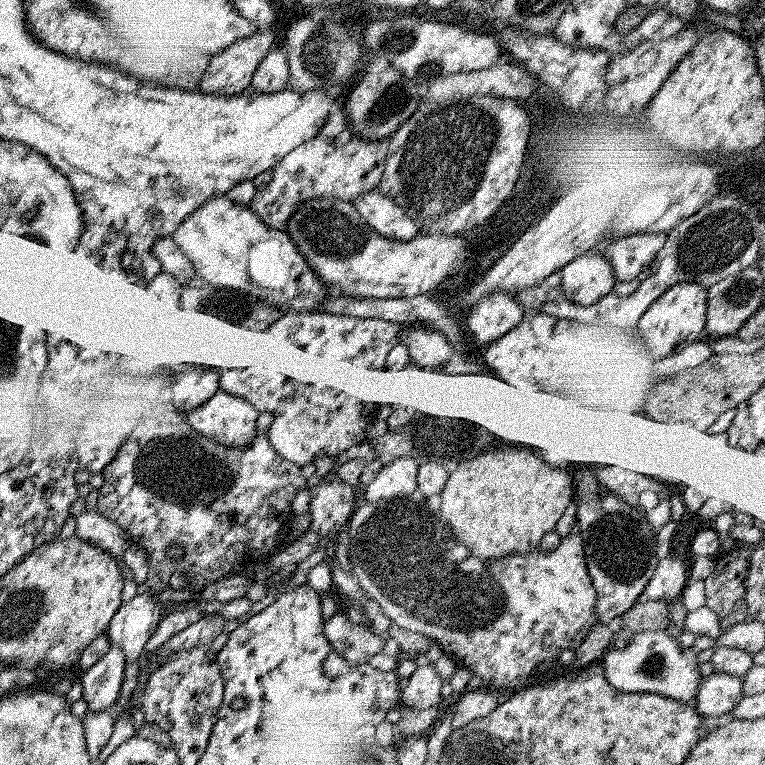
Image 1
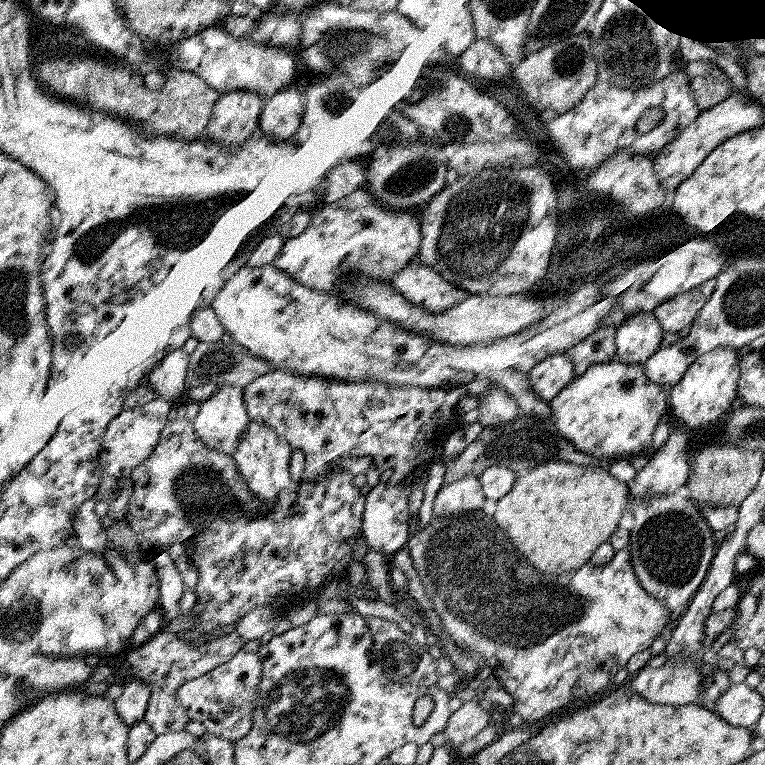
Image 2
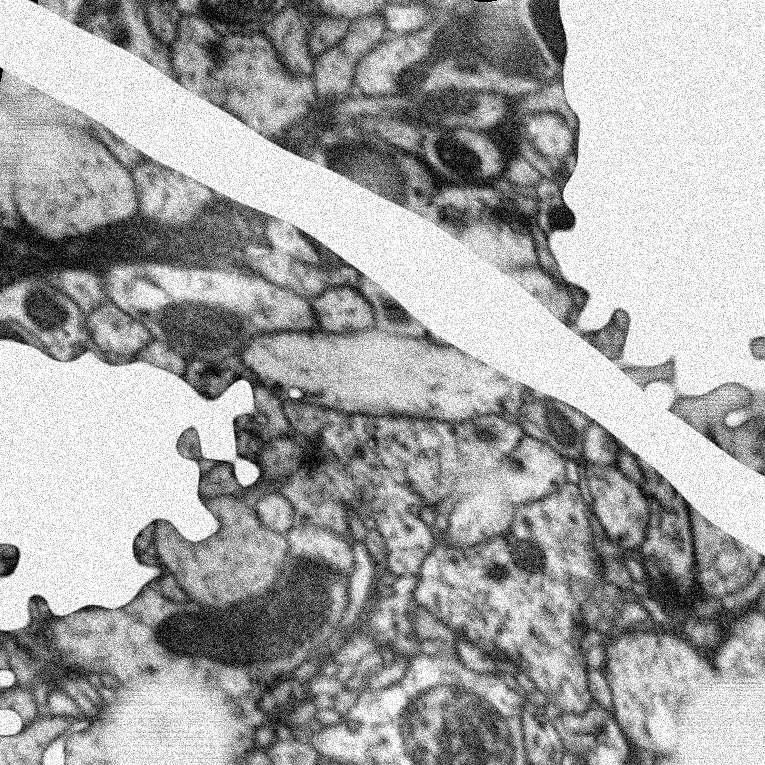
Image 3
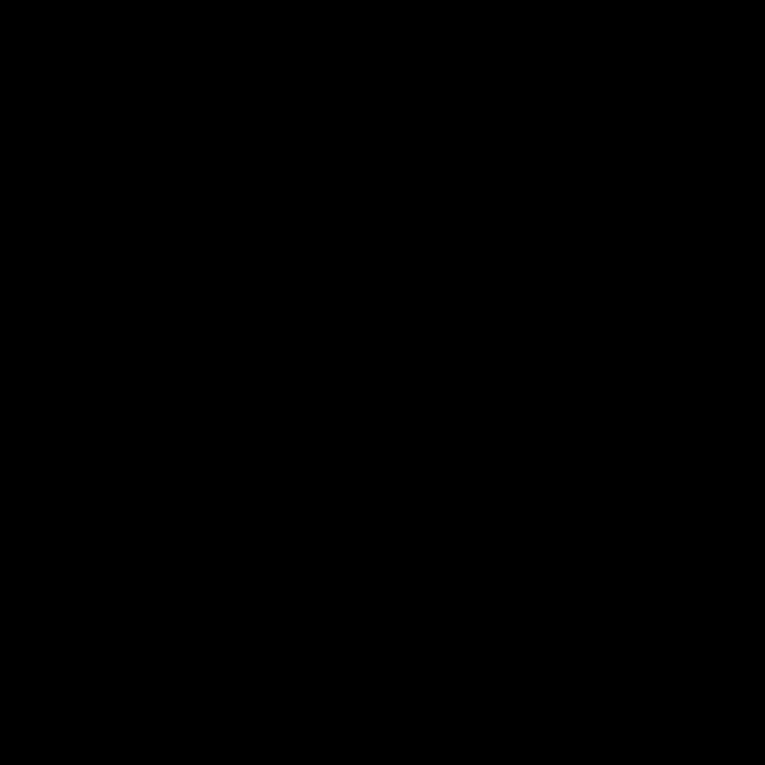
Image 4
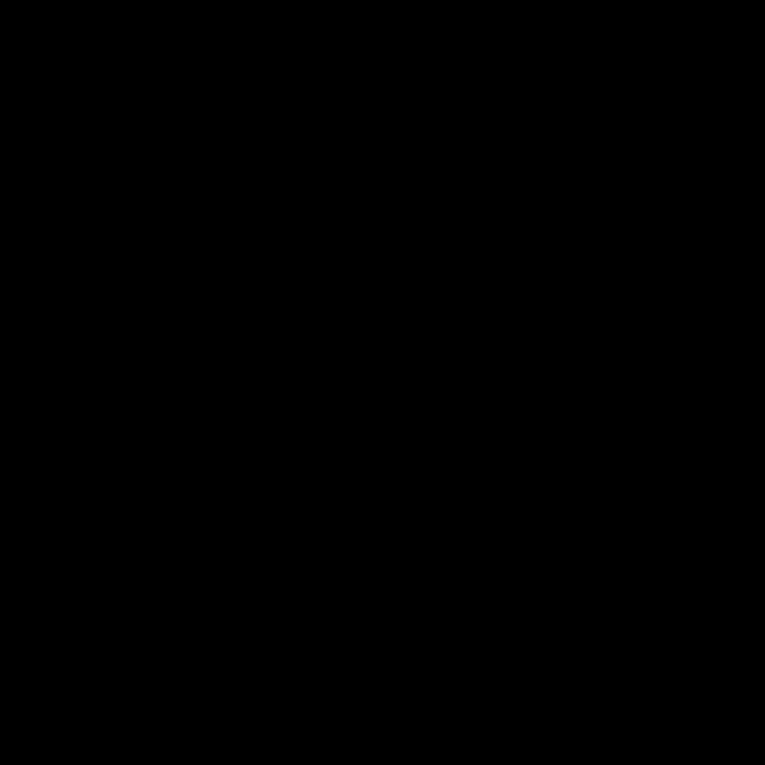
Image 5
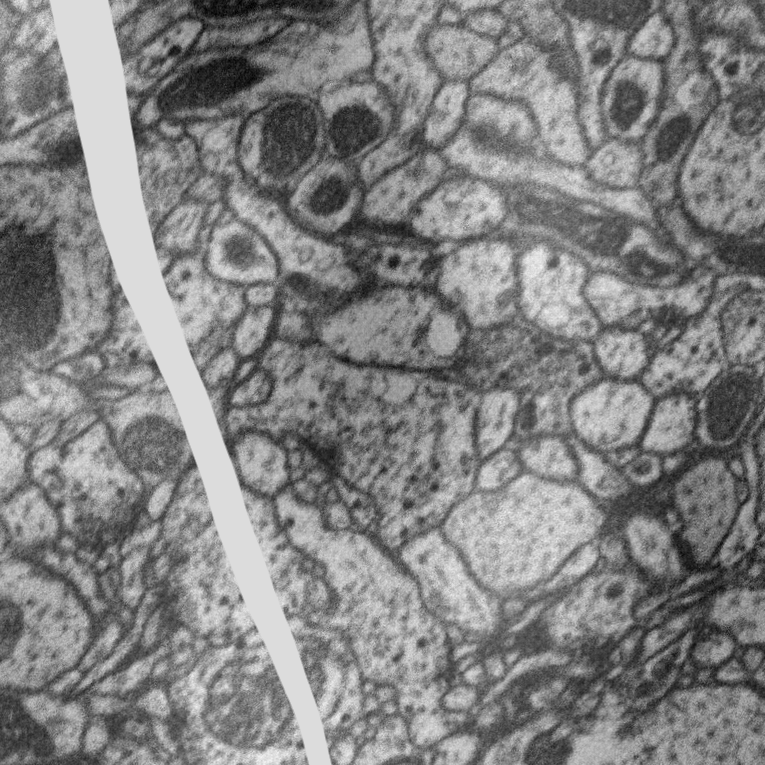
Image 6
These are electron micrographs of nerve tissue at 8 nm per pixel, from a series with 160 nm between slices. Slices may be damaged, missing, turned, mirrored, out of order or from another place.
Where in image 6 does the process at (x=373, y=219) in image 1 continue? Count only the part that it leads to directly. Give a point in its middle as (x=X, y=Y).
(x=479, y=279)

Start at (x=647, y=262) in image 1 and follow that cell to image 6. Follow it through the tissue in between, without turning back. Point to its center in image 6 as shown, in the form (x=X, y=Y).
(x=622, y=304)

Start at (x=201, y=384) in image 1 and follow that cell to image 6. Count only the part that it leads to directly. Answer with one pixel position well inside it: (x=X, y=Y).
(x=262, y=459)

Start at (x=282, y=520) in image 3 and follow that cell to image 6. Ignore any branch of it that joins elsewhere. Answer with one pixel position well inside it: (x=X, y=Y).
(x=500, y=470)

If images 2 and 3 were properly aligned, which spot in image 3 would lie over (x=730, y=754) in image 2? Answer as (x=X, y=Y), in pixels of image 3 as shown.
(x=7, y=763)

